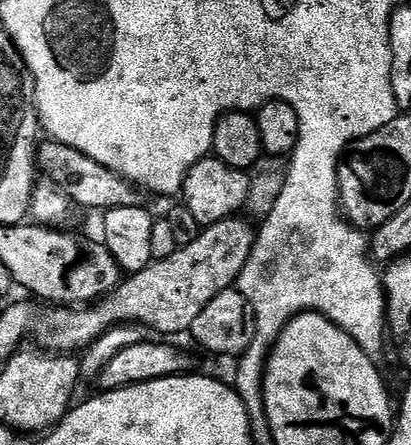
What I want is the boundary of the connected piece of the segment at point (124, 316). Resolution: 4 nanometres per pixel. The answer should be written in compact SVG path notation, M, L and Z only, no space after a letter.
M233 216L201 229L194 244L179 247L170 256L155 259L142 272L127 275L112 294L87 308L44 308L48 310L36 318L35 345L60 356L72 356L87 350L107 330L125 324L153 326L160 336L191 331L202 308L223 290L233 289L250 260L254 230L242 219Z

